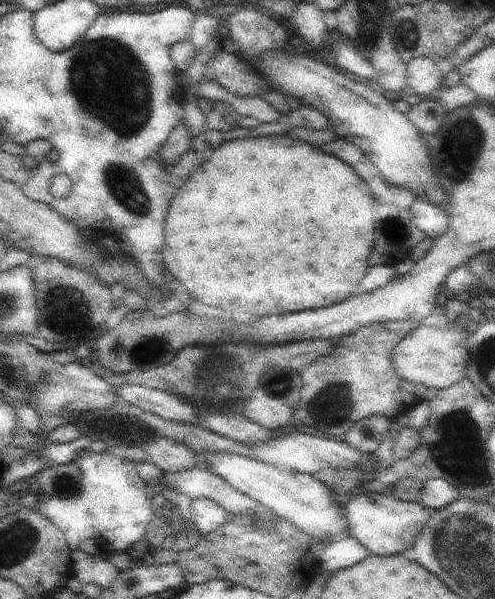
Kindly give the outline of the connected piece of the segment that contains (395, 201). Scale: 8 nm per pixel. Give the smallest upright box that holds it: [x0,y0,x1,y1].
[320,139,426,267]

